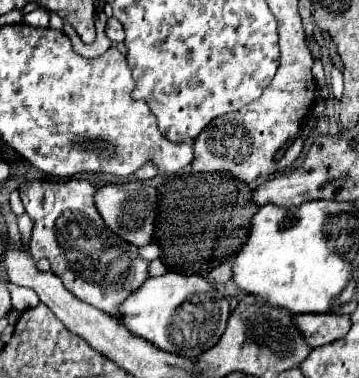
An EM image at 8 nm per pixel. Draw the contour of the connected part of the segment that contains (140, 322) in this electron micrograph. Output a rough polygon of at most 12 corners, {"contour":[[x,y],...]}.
{"contour":[[149,277],[115,317],[195,359],[221,339],[229,301],[205,277]]}

